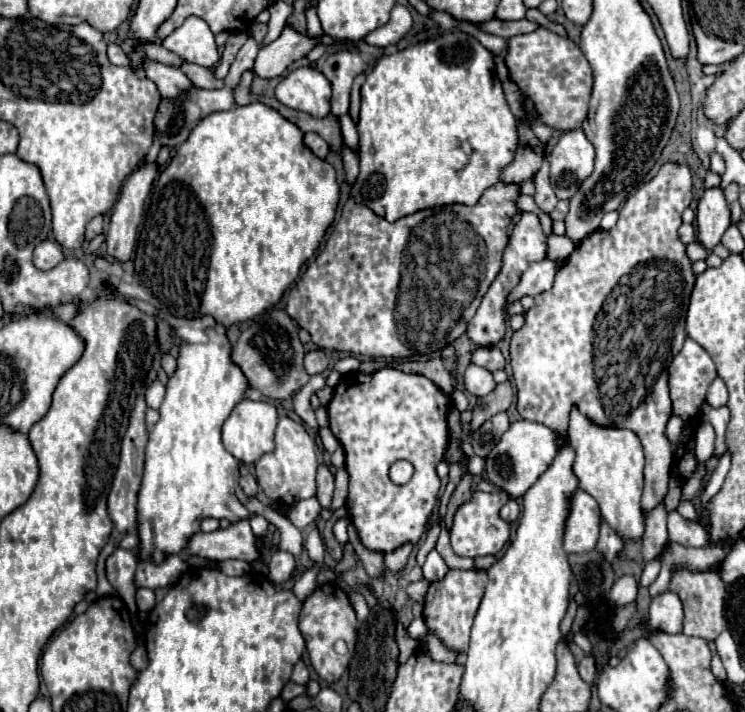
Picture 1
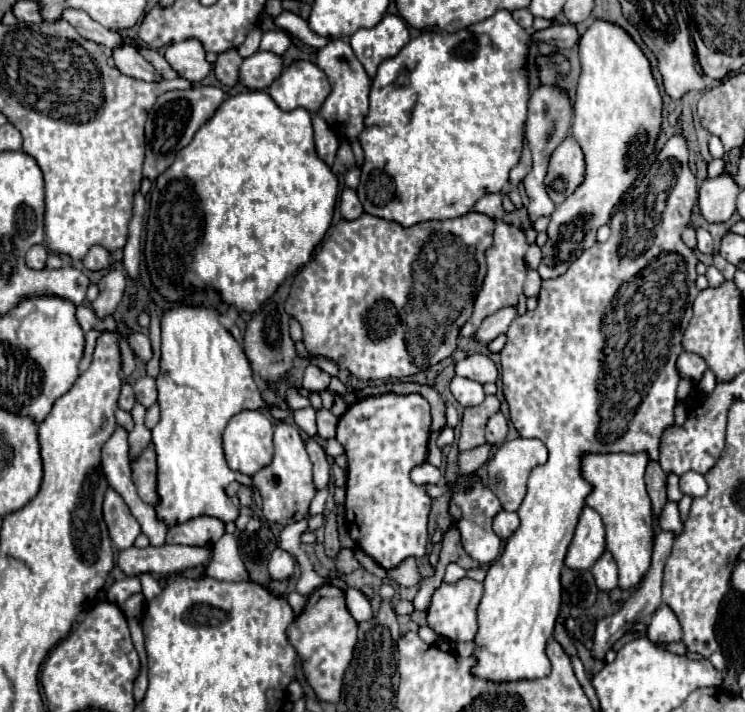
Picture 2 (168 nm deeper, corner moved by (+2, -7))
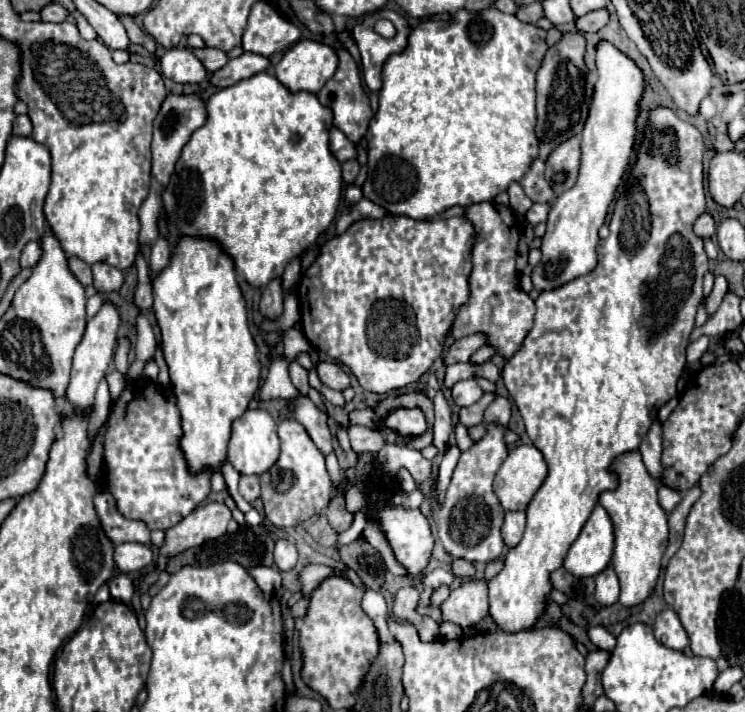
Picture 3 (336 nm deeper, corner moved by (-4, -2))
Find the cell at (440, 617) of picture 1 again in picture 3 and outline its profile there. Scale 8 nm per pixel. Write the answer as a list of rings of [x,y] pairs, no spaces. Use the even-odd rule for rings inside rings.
[[[468,580],[460,588],[454,588],[440,608],[444,622],[454,622],[462,628],[478,624],[488,614],[486,580]]]

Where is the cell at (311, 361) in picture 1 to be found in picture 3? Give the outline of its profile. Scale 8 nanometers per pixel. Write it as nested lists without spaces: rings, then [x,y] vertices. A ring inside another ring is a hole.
[[[320,362],[318,366],[318,374],[320,374],[320,380],[332,388],[332,390],[346,390],[350,386],[350,378],[348,374],[338,366],[338,364],[332,364],[332,362]]]

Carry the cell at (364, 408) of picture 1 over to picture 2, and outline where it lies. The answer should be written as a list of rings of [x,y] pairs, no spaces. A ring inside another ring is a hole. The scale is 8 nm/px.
[[[384,393],[358,399],[346,413],[338,419],[336,439],[342,443],[348,457],[348,481],[346,481],[346,529],[356,545],[372,557],[380,567],[392,569],[406,557],[422,557],[428,543],[428,513],[430,495],[424,485],[410,481],[410,471],[428,459],[428,439],[430,439],[430,405],[418,395],[398,395]]]

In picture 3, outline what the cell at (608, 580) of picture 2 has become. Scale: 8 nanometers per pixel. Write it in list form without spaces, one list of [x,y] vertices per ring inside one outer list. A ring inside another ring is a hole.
[[[608,566],[604,572],[600,572],[596,576],[596,592],[594,592],[594,598],[602,606],[612,606],[612,604],[618,602],[618,592],[620,592],[618,576],[612,570],[612,566]]]

